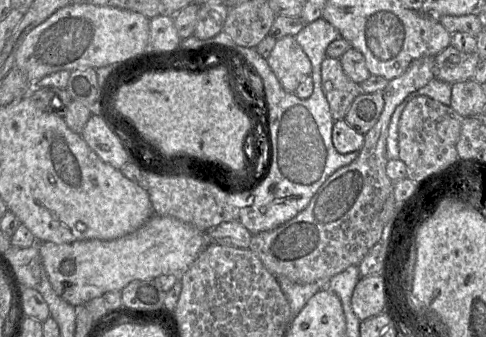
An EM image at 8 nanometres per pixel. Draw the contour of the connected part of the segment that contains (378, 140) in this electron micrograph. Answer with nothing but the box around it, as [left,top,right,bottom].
[249,56,435,284]

